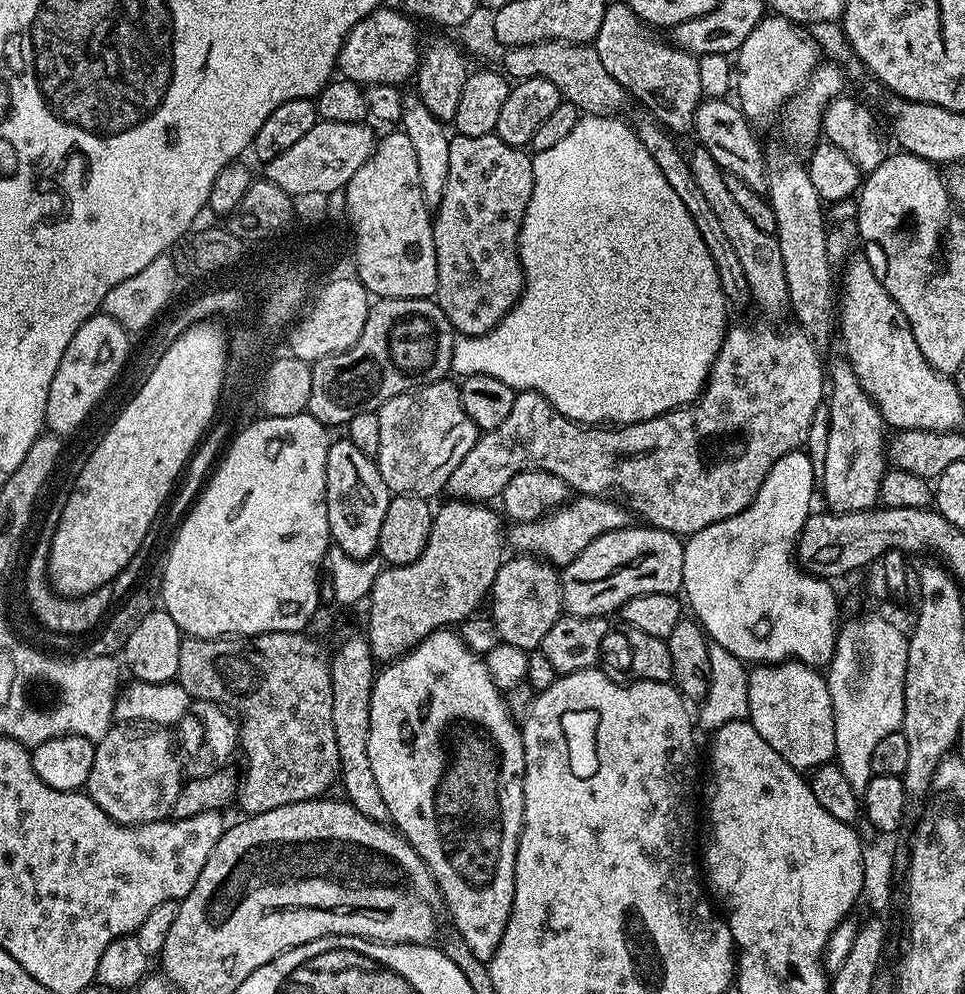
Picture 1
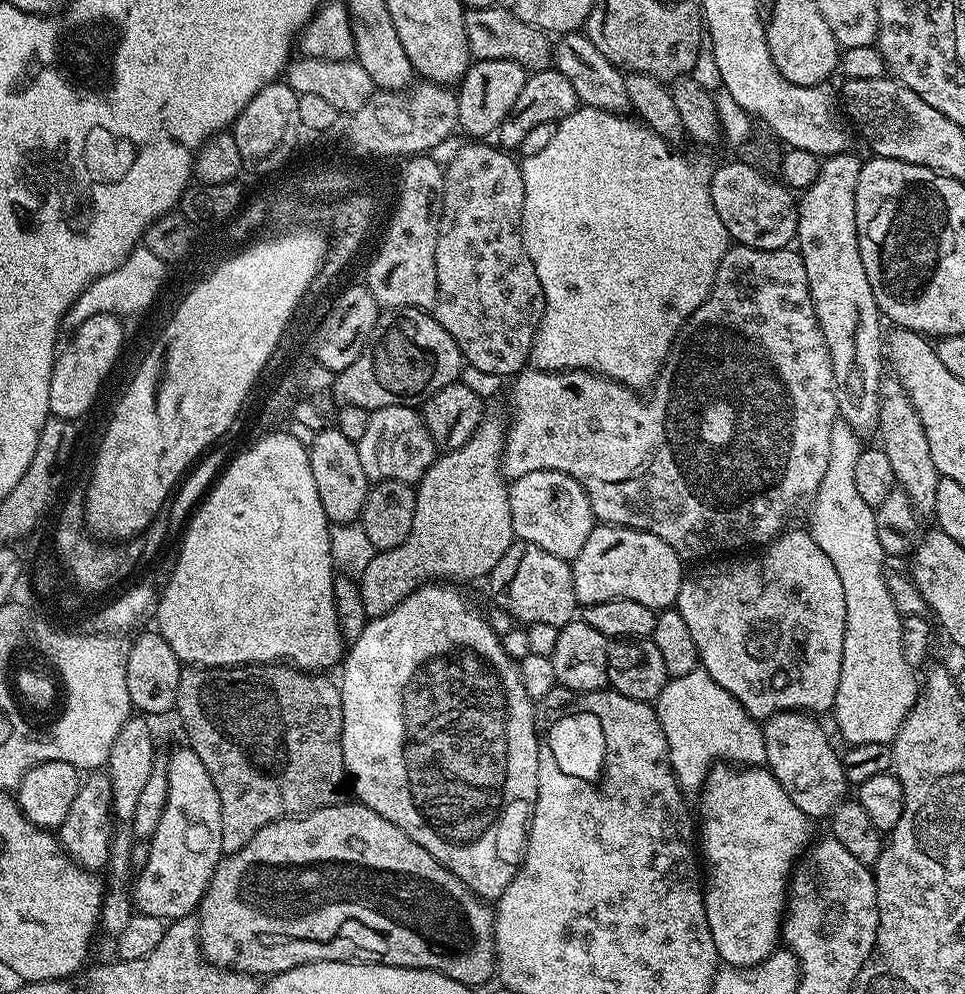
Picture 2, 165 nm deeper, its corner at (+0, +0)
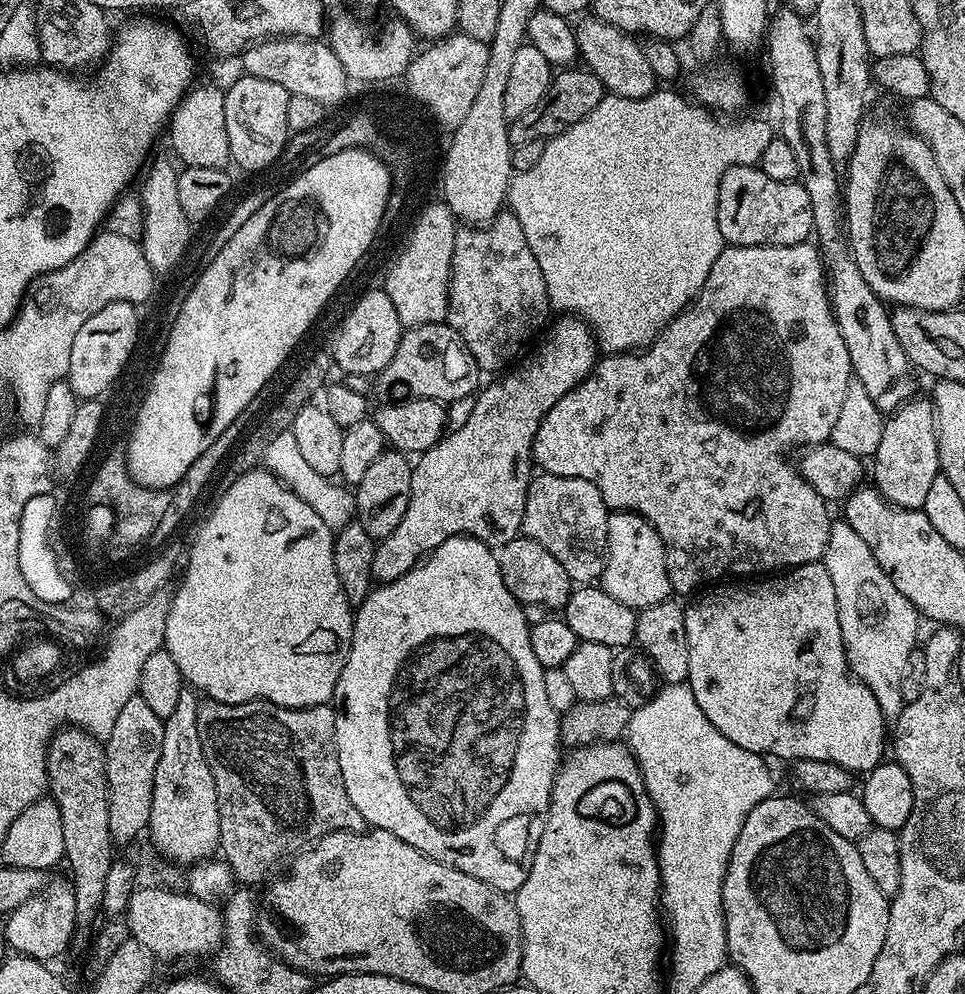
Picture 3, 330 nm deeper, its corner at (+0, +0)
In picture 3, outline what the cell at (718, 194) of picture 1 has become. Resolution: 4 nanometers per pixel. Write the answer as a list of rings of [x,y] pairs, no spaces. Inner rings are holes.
[[[581,19],[575,25],[576,51],[583,67],[589,72],[598,74],[598,78],[611,95],[626,98],[646,98],[657,91],[658,81],[651,68],[641,41],[635,35],[624,32],[618,26],[610,26],[605,20]]]

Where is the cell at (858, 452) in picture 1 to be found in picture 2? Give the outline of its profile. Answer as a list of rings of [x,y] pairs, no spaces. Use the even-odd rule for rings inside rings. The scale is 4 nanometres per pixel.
[[[852,150],[839,152],[838,155],[829,156],[821,163],[818,178],[814,178],[812,185],[803,189],[802,195],[799,197],[798,207],[800,213],[798,214],[798,230],[796,231],[796,235],[798,237],[798,251],[802,262],[806,266],[806,282],[808,283],[808,293],[814,306],[814,314],[820,323],[822,338],[826,338],[826,350],[830,350],[830,362],[834,370],[836,411],[839,419],[845,420],[850,427],[856,429],[857,433],[864,434],[867,428],[870,428],[870,430],[876,428],[878,410],[880,409],[880,386],[882,383],[882,375],[880,376],[880,360],[882,364],[882,332],[880,336],[880,320],[882,321],[882,313],[880,307],[876,305],[874,290],[870,290],[870,278],[866,278],[866,266],[862,266],[862,254],[858,250],[858,234],[856,233],[856,187],[858,186],[858,174],[860,173],[862,160],[861,157],[856,157],[854,152]]]

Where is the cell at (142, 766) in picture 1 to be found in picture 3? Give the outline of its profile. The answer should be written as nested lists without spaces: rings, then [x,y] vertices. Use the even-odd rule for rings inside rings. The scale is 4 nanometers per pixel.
[[[67,879],[49,882],[30,902],[18,906],[18,910],[7,913],[4,924],[4,940],[13,953],[31,959],[52,962],[68,948],[72,935],[78,932],[74,890]]]

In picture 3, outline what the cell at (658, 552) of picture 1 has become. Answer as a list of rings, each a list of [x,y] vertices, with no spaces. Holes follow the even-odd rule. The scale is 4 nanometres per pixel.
[[[612,510],[608,513],[608,553],[599,587],[634,609],[649,608],[673,595],[670,574],[666,570],[666,550],[658,530],[636,512]]]

